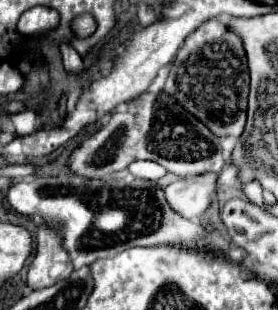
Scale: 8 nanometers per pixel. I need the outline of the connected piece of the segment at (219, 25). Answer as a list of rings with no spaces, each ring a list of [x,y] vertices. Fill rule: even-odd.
[[[207,20],[185,40],[185,48],[177,52],[167,84],[163,88],[175,96],[195,118],[211,128],[215,136],[241,136],[247,120],[249,64],[241,38],[237,38],[225,22]]]

